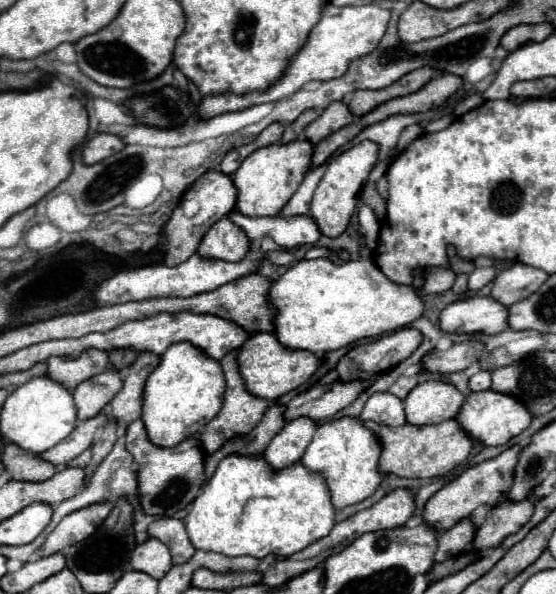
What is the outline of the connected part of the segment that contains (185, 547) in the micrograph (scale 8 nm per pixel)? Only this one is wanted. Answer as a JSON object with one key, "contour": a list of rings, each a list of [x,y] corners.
{"contour":[[[158,518],[148,526],[148,536],[162,540],[162,544],[166,544],[170,548],[172,564],[184,564],[196,552],[196,548],[192,546],[192,542],[186,534],[186,526],[182,520]]]}

